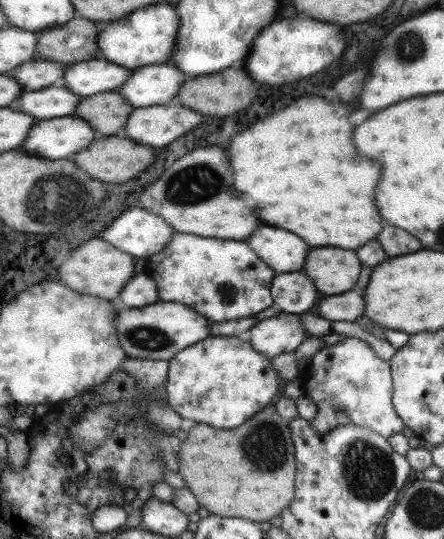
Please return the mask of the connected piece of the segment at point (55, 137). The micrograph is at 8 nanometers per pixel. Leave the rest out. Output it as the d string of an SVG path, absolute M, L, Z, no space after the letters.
M76 117L36 120L19 150L47 160L71 159L97 138L88 122Z

